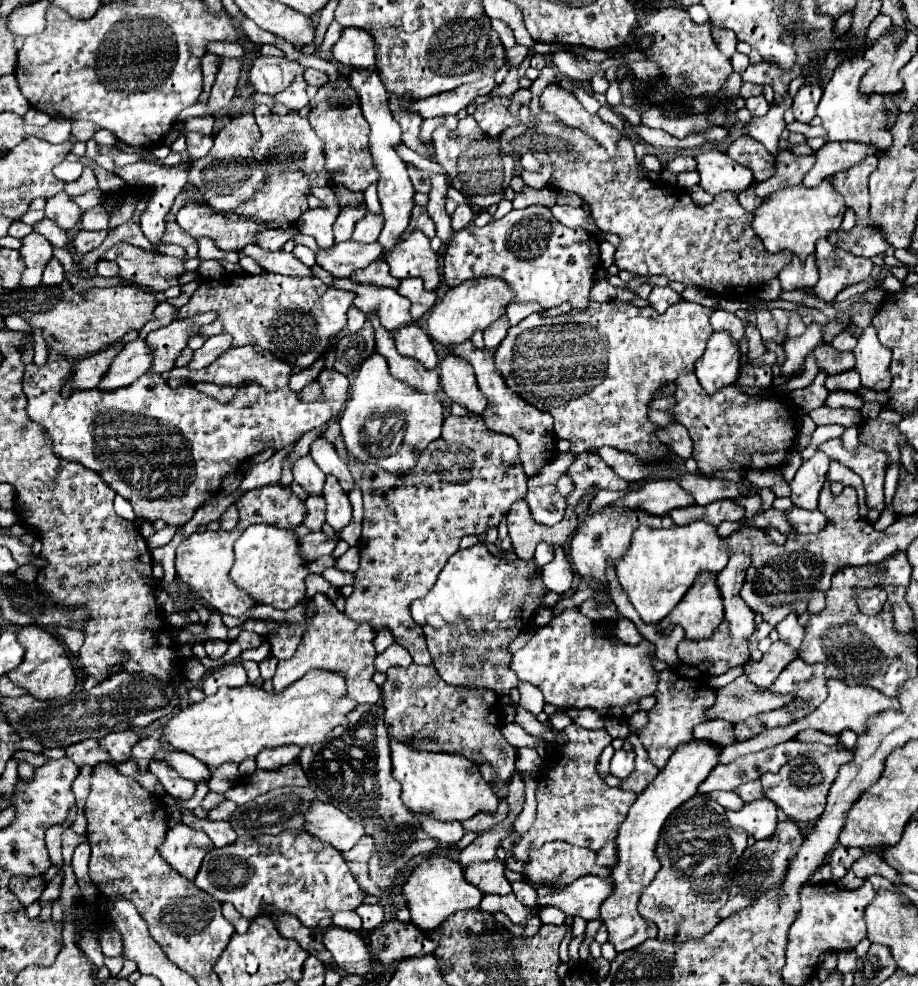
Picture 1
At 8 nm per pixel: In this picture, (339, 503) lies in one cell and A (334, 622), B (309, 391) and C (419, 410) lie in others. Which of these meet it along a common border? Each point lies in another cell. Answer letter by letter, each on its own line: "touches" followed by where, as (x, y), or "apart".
A: apart
B: apart
C: apart

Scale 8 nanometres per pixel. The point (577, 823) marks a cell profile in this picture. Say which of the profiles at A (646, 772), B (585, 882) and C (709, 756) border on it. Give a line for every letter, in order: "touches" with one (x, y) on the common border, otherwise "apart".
A: touches (628, 790)
B: apart
C: touches (625, 817)

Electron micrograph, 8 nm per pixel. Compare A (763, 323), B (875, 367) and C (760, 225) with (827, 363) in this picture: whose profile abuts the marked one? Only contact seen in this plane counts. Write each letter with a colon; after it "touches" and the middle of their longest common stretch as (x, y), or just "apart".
A: apart
B: touches (855, 359)
C: apart

